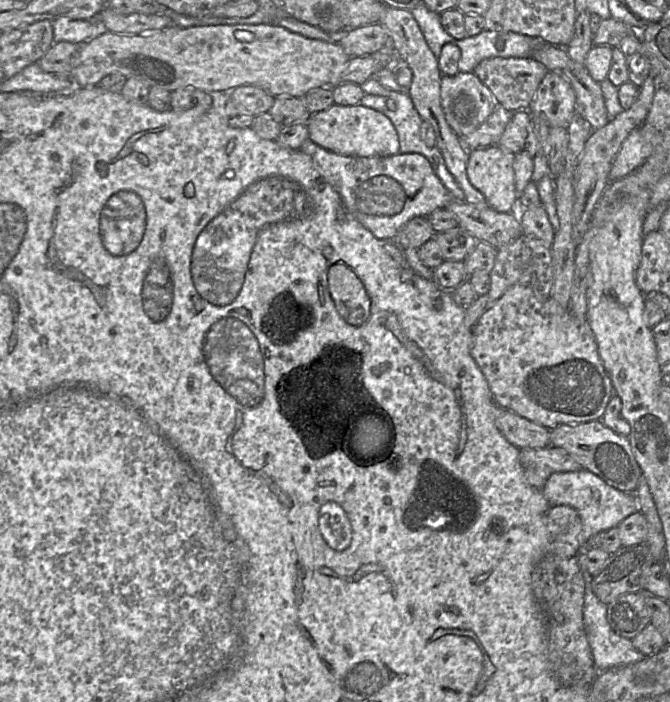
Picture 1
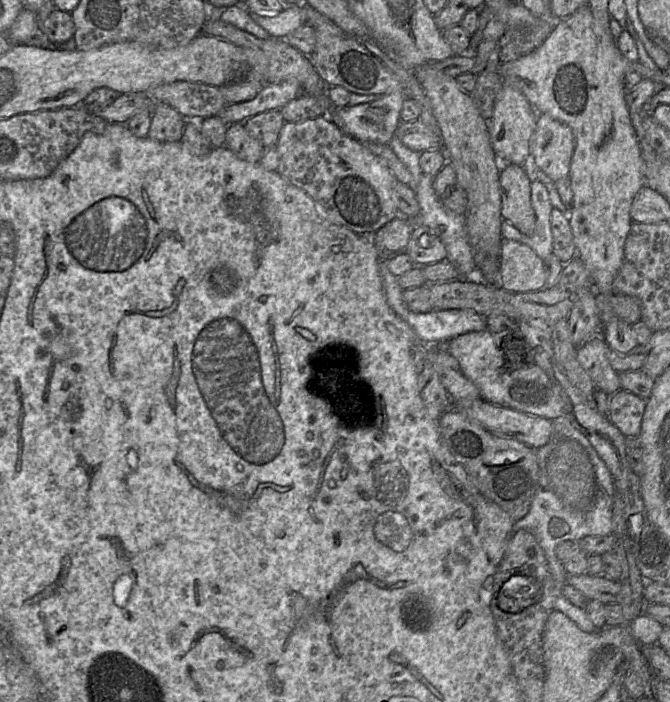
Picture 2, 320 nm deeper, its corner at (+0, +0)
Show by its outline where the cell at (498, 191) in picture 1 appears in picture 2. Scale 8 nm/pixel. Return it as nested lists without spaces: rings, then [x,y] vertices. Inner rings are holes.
[[[507,164],[499,176],[501,216],[525,235],[532,235],[536,224],[531,204],[531,180],[524,166]]]

